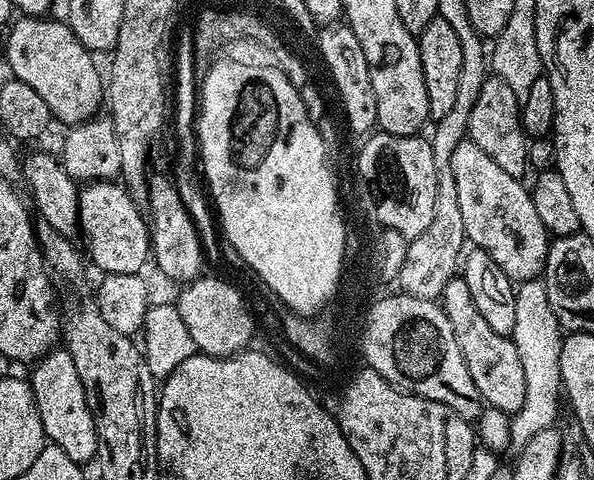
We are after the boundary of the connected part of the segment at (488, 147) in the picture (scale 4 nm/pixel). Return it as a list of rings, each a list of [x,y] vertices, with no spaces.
[[[490,75],[483,82],[483,90],[479,90],[479,98],[475,98],[475,106],[471,106],[469,115],[469,131],[467,139],[475,142],[483,154],[487,154],[511,178],[524,181],[525,172],[530,171],[529,141],[521,125],[521,101],[503,79]]]

